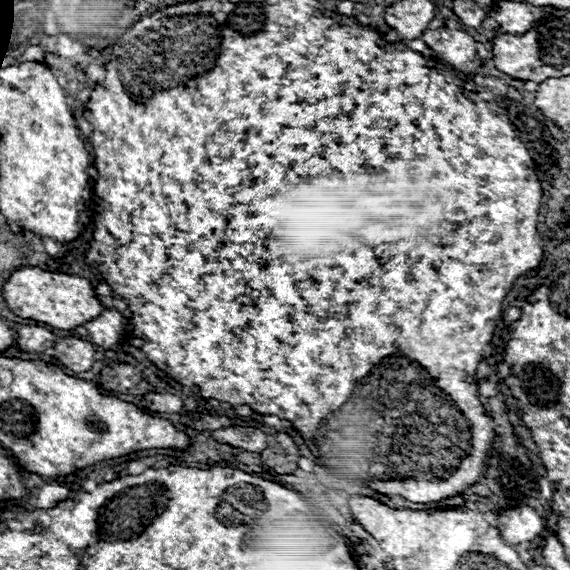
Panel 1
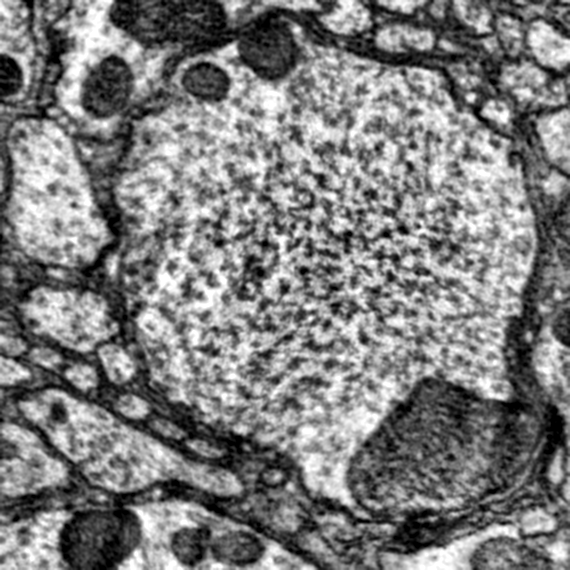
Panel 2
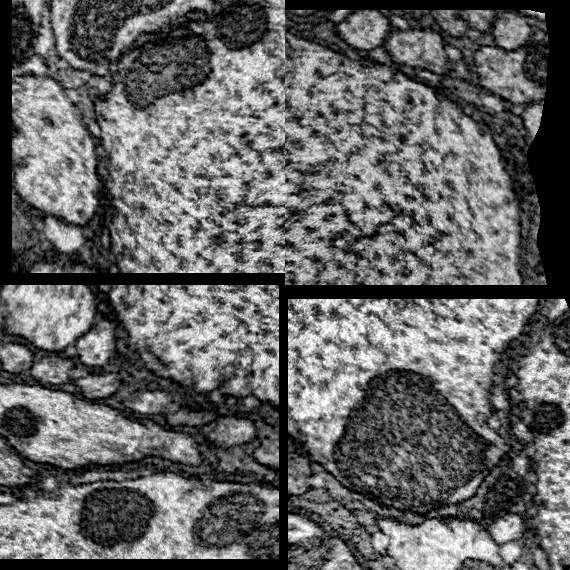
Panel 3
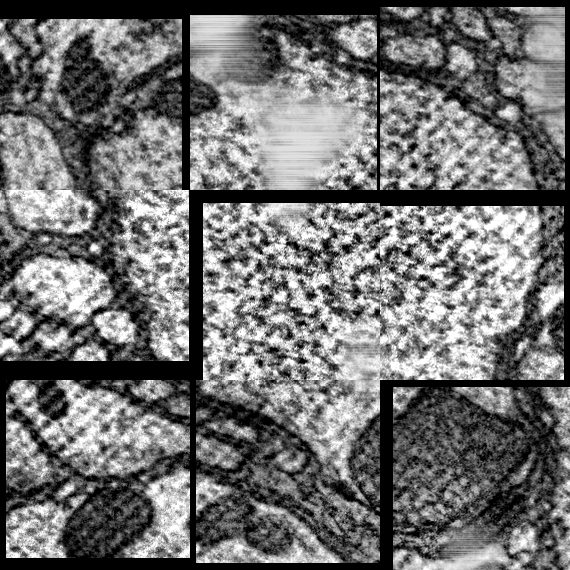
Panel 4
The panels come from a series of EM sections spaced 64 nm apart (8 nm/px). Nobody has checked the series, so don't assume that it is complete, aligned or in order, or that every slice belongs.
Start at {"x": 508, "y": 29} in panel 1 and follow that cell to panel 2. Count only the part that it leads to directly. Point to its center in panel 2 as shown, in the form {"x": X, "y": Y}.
{"x": 558, "y": 53}

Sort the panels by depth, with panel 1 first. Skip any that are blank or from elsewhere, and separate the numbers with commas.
1, 3, 4, 2

